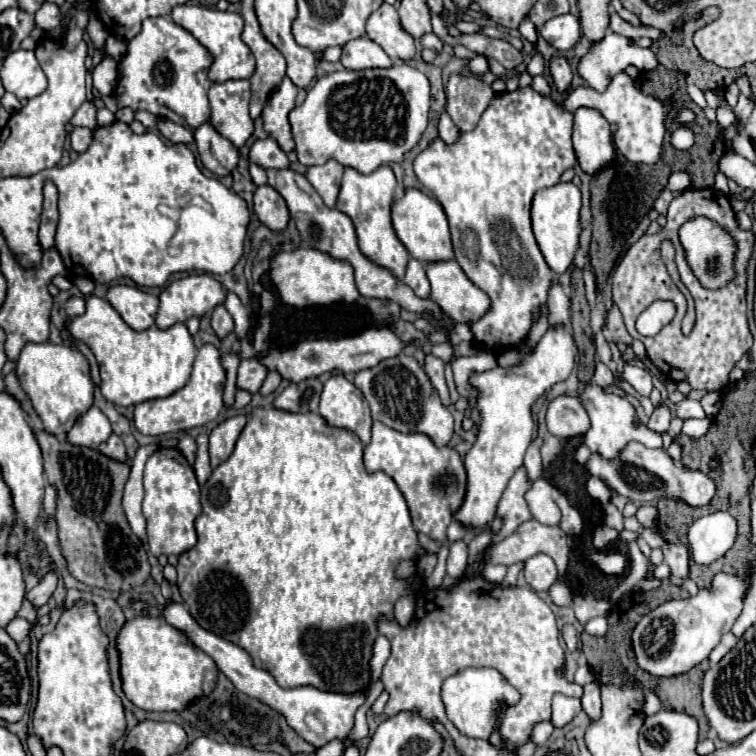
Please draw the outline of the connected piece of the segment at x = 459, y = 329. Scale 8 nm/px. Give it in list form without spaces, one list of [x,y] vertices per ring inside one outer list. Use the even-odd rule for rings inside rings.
[[[458,324],[456,328],[454,328],[454,332],[450,334],[450,338],[452,338],[452,344],[458,344],[458,342],[470,342],[474,336],[472,336],[472,326],[470,324]]]

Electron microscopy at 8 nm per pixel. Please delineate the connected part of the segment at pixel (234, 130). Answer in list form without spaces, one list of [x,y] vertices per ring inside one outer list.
[[[249,79],[212,84],[208,90],[212,126],[238,148],[242,148],[254,132],[254,124],[248,114],[251,96]]]

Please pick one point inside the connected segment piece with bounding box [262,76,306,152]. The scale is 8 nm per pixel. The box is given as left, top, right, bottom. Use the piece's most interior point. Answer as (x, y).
(275, 114)

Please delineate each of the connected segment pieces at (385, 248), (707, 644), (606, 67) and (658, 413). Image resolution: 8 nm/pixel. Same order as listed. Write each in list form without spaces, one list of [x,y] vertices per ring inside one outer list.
[[[388,164],[380,166],[372,174],[360,174],[354,168],[346,166],[336,208],[344,212],[346,216],[350,216],[350,220],[354,222],[354,228],[358,234],[358,246],[362,254],[374,260],[376,264],[388,268],[396,278],[402,278],[406,270],[406,262],[408,262],[408,250],[398,240],[392,228],[390,210],[394,204],[394,194],[396,194],[396,176]]]
[[[718,572],[712,576],[710,586],[700,588],[696,596],[690,596],[688,600],[670,600],[648,612],[632,632],[638,666],[654,676],[676,676],[706,660],[720,644],[722,634],[730,632],[732,624],[738,620],[748,586],[748,576]]]
[[[612,30],[600,42],[592,42],[588,52],[578,62],[578,74],[588,82],[590,88],[604,92],[616,72],[636,66],[648,70],[654,64],[654,56],[648,48],[640,48],[636,40],[620,36]]]
[[[660,406],[654,410],[654,414],[650,416],[650,422],[648,422],[648,428],[658,432],[658,434],[664,434],[668,432],[670,428],[670,420],[672,420],[672,414],[668,410],[668,406]]]

